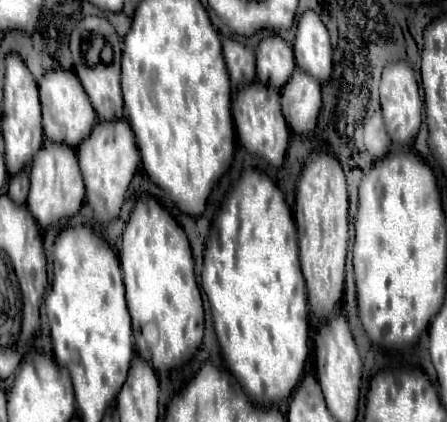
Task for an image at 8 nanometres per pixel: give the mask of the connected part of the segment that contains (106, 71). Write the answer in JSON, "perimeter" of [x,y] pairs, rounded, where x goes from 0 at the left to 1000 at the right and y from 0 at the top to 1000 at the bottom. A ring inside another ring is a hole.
{"perimeter":[[[190,40],[172,55],[159,83],[163,168],[177,182],[190,220],[221,287],[266,287],[280,282],[280,258],[271,239],[271,92],[262,88],[253,59],[235,40]]]}

